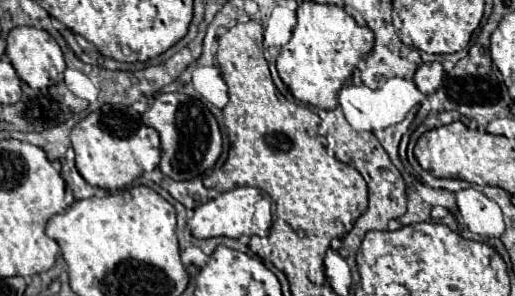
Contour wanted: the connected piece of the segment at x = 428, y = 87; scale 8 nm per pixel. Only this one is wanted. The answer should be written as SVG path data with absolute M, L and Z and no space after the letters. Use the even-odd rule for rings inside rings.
M425 63L421 65L417 71L415 71L415 77L413 77L417 89L423 93L423 95L431 95L439 89L441 81L443 81L443 67L441 63Z

